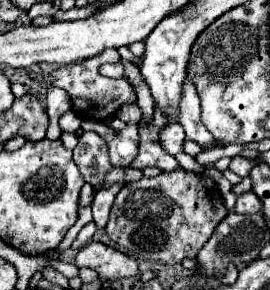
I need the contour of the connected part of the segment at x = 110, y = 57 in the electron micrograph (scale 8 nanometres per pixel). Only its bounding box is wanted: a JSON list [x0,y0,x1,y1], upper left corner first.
[49,50,135,120]

